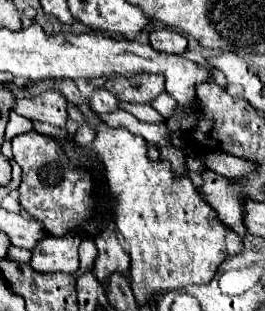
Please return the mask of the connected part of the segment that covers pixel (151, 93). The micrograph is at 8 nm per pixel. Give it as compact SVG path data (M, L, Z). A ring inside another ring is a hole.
M113 76L105 82L105 88L125 102L143 102L149 104L163 92L163 76L135 76L135 80L119 80Z

